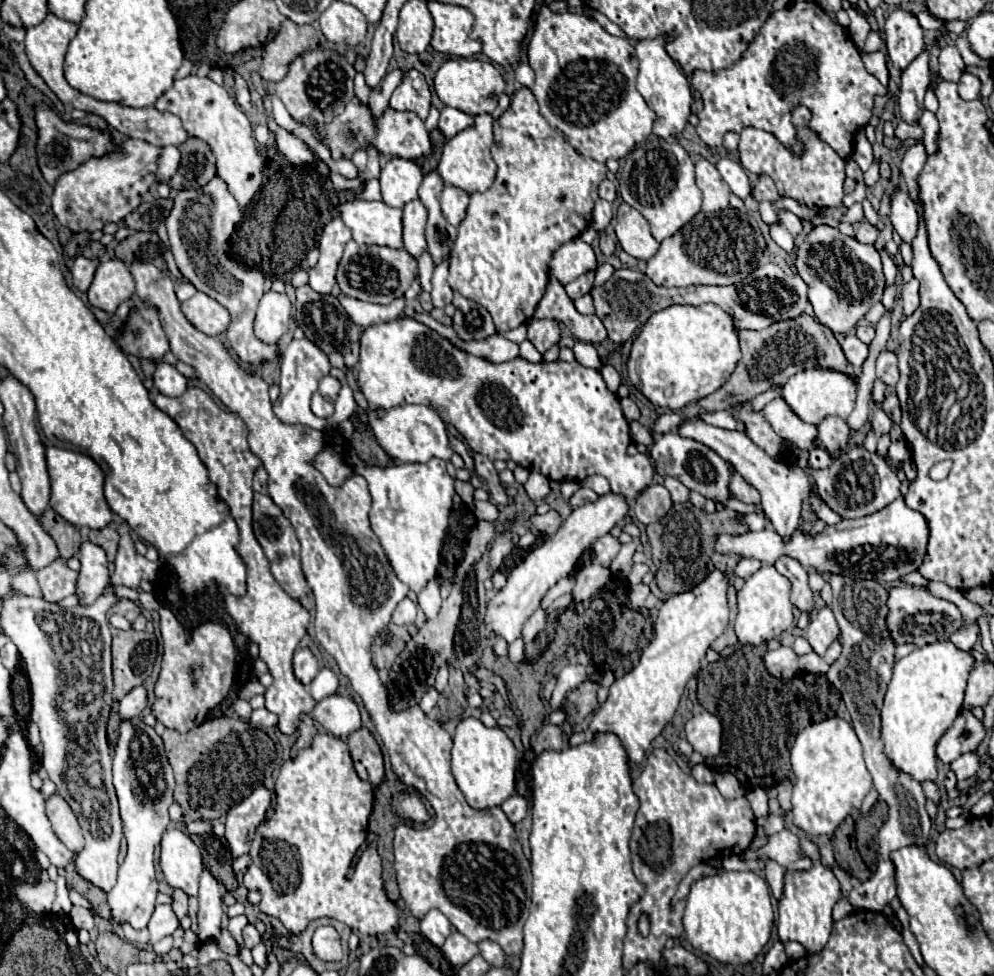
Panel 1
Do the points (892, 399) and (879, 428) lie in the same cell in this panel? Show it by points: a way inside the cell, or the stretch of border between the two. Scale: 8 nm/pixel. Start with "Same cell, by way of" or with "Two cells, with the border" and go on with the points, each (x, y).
Two cells, with the border (880, 406), (882, 407), (882, 410), (884, 410), (884, 412), (886, 412), (886, 414), (888, 414), (888, 416), (892, 419), (893, 423)

